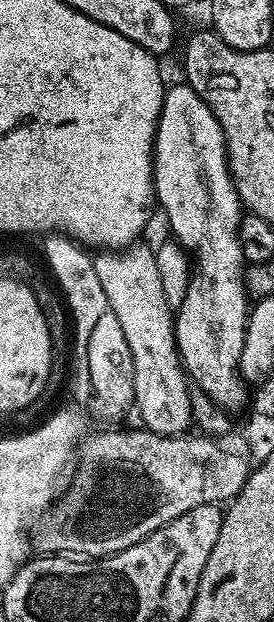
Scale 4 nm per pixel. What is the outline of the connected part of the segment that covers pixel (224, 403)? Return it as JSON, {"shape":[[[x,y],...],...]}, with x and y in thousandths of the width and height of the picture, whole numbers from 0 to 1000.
{"shape":[[[657,130],[646,140],[617,138],[599,148],[591,182],[569,203],[569,228],[555,233],[555,294],[569,301],[573,328],[580,328],[588,334],[599,331],[599,346],[613,350],[617,368],[628,370],[624,383],[653,391],[693,412],[701,442],[690,445],[679,477],[664,484],[664,490],[639,495],[635,500],[642,516],[642,559],[657,564],[657,580],[672,585],[672,595],[690,611],[697,611],[726,627],[759,633],[766,640],[796,650],[799,654],[814,654],[821,661],[858,664],[858,661],[883,659],[905,648],[905,629],[891,624],[891,621],[898,621],[898,611],[891,605],[876,601],[876,576],[883,574],[883,561],[891,559],[891,537],[905,527],[905,503],[912,498],[912,476],[891,458],[898,424],[891,421],[891,408],[883,407],[883,394],[876,392],[883,328],[869,310],[854,304],[847,280],[832,277],[832,241],[818,232],[810,201],[781,188],[766,169],[752,169],[752,162],[737,156],[723,156],[723,150],[708,150],[708,143],[672,130]]]}

